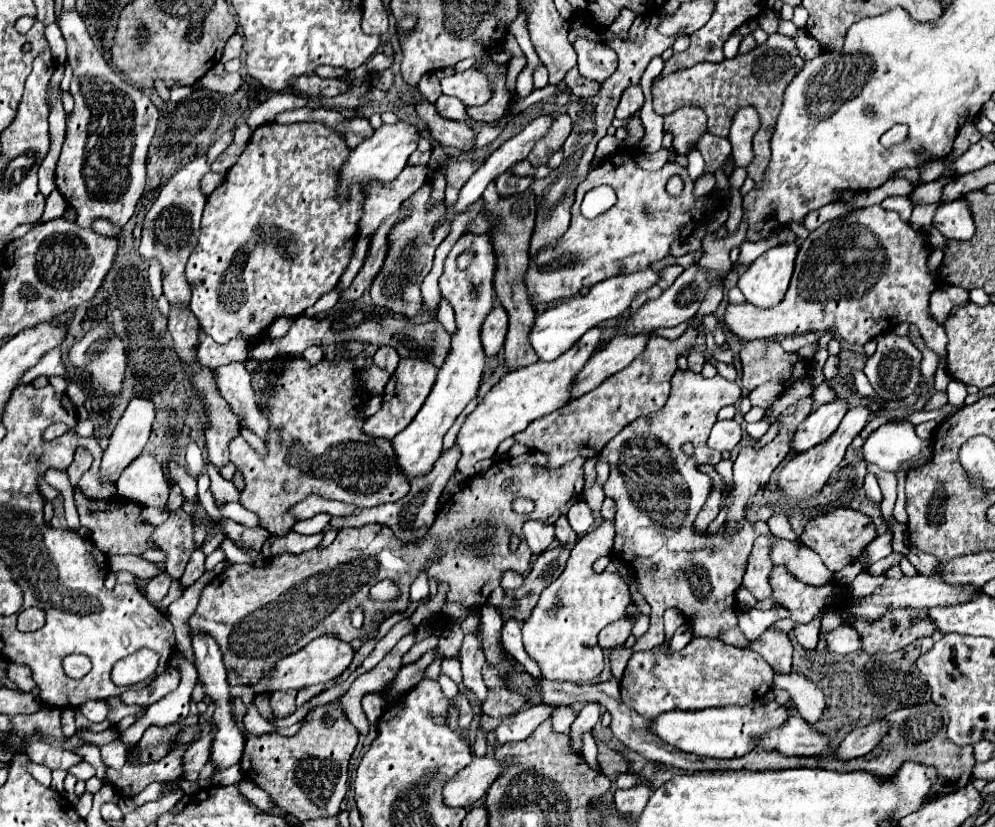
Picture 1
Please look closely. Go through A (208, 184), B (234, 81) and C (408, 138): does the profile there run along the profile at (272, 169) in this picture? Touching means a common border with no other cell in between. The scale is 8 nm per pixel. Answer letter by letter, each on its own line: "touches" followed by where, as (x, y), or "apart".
A: touches (217, 186)
B: apart
C: touches (340, 177)

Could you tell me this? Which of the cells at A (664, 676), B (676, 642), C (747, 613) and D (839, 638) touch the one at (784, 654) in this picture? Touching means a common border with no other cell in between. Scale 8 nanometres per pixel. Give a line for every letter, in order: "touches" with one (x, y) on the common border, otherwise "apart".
A: touches (761, 657)
B: apart
C: touches (760, 635)
D: apart

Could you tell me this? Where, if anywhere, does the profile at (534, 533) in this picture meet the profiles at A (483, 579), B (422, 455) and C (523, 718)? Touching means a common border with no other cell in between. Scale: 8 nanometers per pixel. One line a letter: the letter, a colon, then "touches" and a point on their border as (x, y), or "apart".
A: touches (523, 534)
B: apart
C: apart

